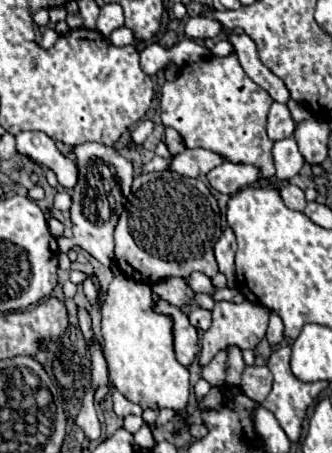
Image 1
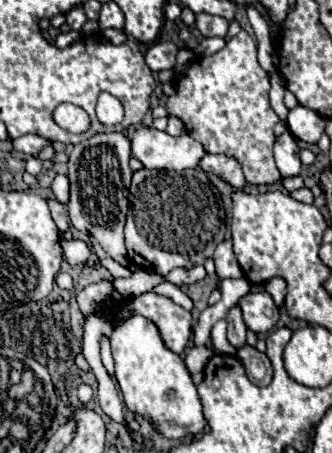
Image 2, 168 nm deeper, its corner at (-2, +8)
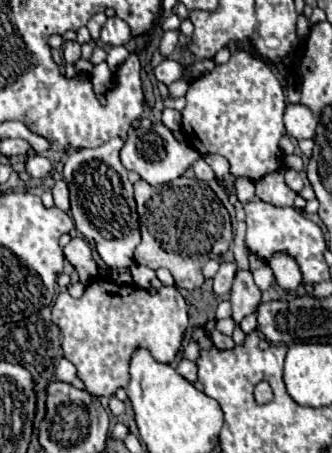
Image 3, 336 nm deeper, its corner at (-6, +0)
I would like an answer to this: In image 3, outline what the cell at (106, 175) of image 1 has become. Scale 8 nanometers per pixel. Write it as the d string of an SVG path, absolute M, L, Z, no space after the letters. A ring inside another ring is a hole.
M115 136L99 148L71 152L63 164L63 176L71 192L71 216L75 228L89 244L93 244L109 268L129 268L133 264L133 252L141 242L133 184L129 182L123 164L119 164L121 146L123 140Z

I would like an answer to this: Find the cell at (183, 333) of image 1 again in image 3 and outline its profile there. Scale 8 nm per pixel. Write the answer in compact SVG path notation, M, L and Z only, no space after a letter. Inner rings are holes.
M91 280L81 298L71 298L69 294L59 294L53 310L51 322L61 330L61 348L65 358L77 368L79 380L95 396L113 396L117 388L129 384L129 364L135 350L145 348L157 362L173 362L181 350L183 334L189 326L187 322L187 304L175 286L165 286L155 294L129 284L113 284L109 280Z

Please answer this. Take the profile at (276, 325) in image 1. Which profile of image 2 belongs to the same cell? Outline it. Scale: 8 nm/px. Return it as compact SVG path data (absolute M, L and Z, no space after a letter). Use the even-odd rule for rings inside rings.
M281 278L269 280L269 282L265 284L265 290L271 294L273 302L281 308L281 306L283 306L283 300L285 300L285 284L283 284L283 280L281 280Z

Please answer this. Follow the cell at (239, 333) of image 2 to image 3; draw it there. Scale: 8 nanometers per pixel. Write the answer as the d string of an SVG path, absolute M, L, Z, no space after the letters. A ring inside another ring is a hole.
M237 270L231 288L231 304L235 322L239 322L243 316L247 316L247 312L253 312L261 304L261 290L253 282L249 270Z

